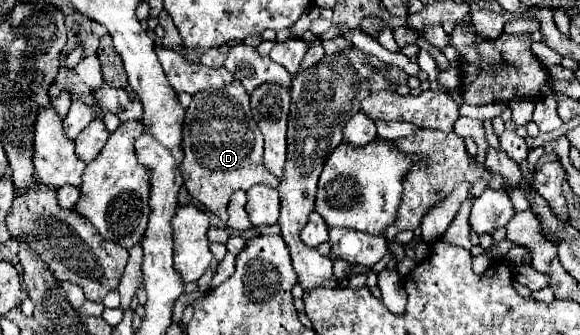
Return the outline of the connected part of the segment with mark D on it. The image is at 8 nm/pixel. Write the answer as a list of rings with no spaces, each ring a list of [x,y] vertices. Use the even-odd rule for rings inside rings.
[[[238,80],[230,82],[226,88],[220,88],[220,90],[210,88],[192,96],[192,104],[186,110],[186,118],[182,124],[182,146],[184,146],[184,160],[180,170],[188,192],[220,218],[226,216],[226,206],[230,202],[230,196],[236,190],[248,190],[256,184],[278,188],[280,184],[280,180],[272,172],[268,172],[262,162],[262,134],[250,112],[250,96]]]

